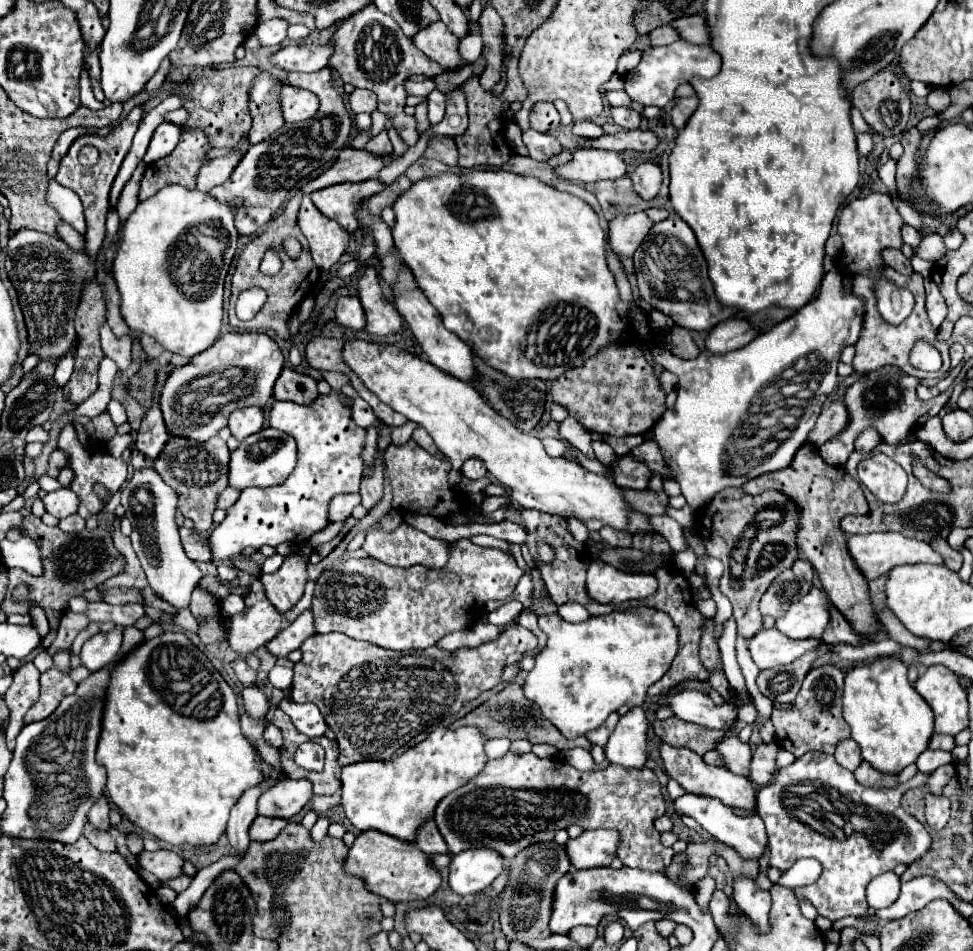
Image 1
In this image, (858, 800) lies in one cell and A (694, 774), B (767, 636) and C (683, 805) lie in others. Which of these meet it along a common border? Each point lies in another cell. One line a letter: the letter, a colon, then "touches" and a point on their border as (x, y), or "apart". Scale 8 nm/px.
A: touches (755, 797)
B: apart
C: touches (764, 827)

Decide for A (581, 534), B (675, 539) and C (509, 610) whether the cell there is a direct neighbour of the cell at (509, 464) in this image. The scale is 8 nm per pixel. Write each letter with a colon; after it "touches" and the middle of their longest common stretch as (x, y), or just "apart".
A: touches (580, 521)
B: touches (648, 523)
C: apart

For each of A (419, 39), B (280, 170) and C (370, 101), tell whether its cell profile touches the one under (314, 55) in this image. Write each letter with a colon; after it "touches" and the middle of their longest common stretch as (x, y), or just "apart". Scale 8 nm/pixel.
A: apart
B: touches (308, 72)
C: apart

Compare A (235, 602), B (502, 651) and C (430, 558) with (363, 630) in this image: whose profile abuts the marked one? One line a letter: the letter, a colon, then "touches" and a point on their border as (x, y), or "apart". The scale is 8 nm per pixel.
A: apart
B: touches (374, 643)
C: touches (414, 564)

